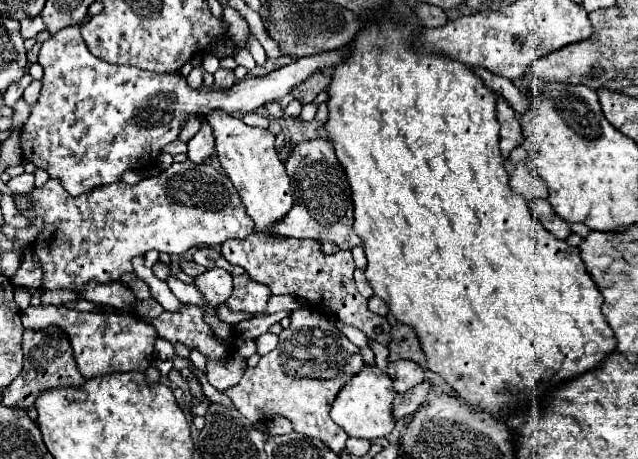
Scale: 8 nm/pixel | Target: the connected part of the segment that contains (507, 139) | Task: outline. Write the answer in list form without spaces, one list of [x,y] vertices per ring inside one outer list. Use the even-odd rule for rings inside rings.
[[[495,95],[495,101],[497,101],[497,107],[495,107],[497,109],[497,121],[501,125],[501,131],[499,131],[501,143],[499,143],[499,147],[501,147],[501,155],[509,157],[511,149],[517,143],[521,143],[523,129],[521,129],[521,123],[519,123],[515,111],[511,109],[511,105],[499,95]]]

